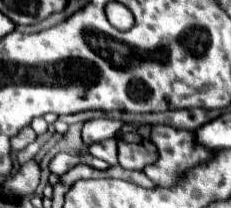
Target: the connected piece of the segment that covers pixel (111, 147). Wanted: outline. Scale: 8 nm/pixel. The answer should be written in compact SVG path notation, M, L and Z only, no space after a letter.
M111 138L111 140L101 140L101 142L95 142L89 146L89 152L101 160L105 160L107 164L117 164L117 140Z

